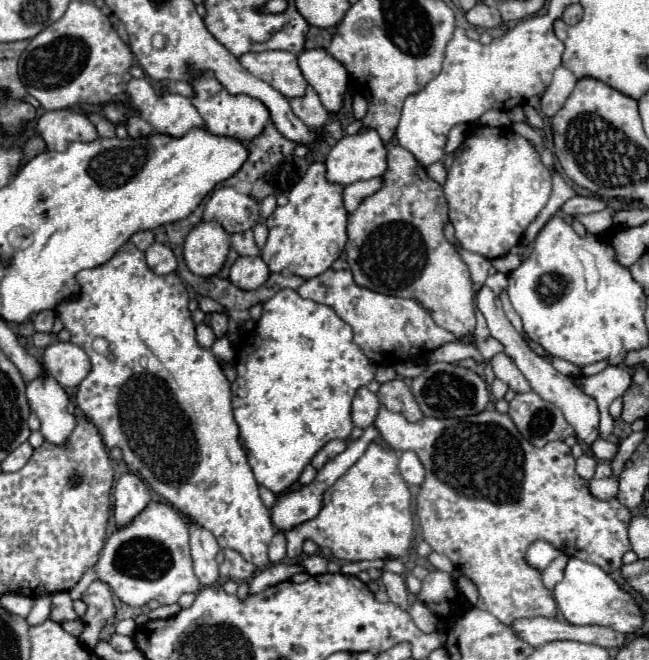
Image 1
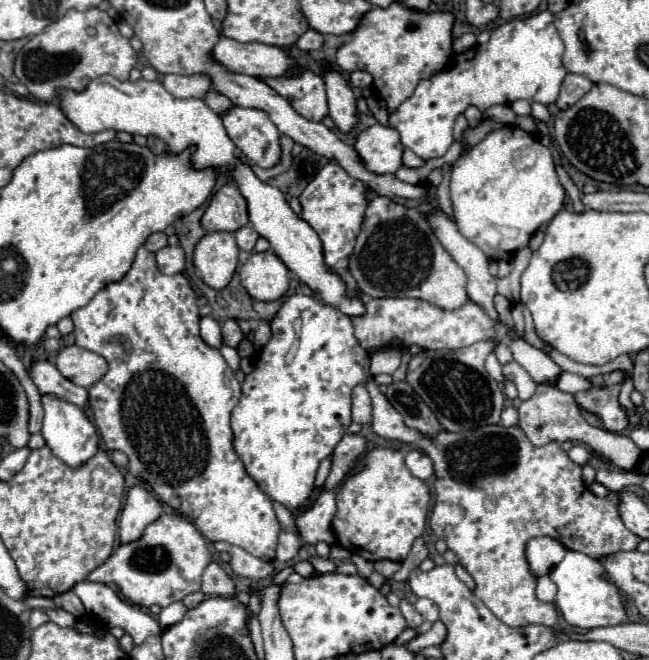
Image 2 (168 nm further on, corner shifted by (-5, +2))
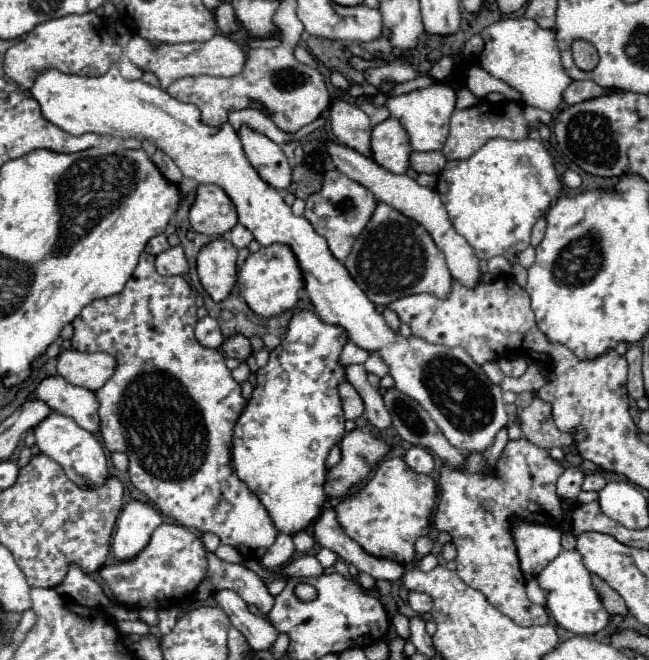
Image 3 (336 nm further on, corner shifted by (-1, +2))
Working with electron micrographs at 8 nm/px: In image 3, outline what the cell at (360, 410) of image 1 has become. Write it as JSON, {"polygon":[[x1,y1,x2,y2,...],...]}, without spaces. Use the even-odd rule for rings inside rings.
{"polygon":[[343,382,343,384,339,386,339,396,341,396,341,400,343,400,345,418,347,418,347,420,357,420,357,418,363,414,363,410,365,410,363,400,361,400,361,396,357,394,357,390,355,390,349,382]]}

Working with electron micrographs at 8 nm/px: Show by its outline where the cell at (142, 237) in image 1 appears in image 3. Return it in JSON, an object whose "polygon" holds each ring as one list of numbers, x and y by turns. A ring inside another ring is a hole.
{"polygon":[[159,234,159,236,153,236,153,238,147,242,145,252,157,256,159,252,163,252,163,250,167,250,167,248,169,248,169,244,167,244,167,236,165,236,165,234]]}

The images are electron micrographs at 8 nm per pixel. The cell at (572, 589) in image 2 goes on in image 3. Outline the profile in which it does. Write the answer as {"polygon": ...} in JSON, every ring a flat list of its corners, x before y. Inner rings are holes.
{"polygon":[[561,550,559,556,543,568,543,572,537,576,537,582,541,588,549,590,547,608,555,622,565,630,575,634,595,634,609,624,611,618,605,614,605,606,601,606,601,598,597,598,597,590,593,590,591,584,591,574,577,550]]}

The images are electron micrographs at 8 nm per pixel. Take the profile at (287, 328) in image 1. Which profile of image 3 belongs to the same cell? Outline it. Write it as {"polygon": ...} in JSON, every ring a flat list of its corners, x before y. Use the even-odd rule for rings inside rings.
{"polygon":[[295,310,289,320,285,338,275,350,271,350,269,362,257,370,257,384,253,388,253,394,247,400,247,406,241,412,239,420,235,422,231,440,235,472,263,502,279,532,295,534,311,526,327,500,323,492,327,474,325,460,329,450,345,436,345,416,341,408,339,386,347,380,347,366,339,364,339,356,347,340,349,338,341,326,325,324,311,310]]}

